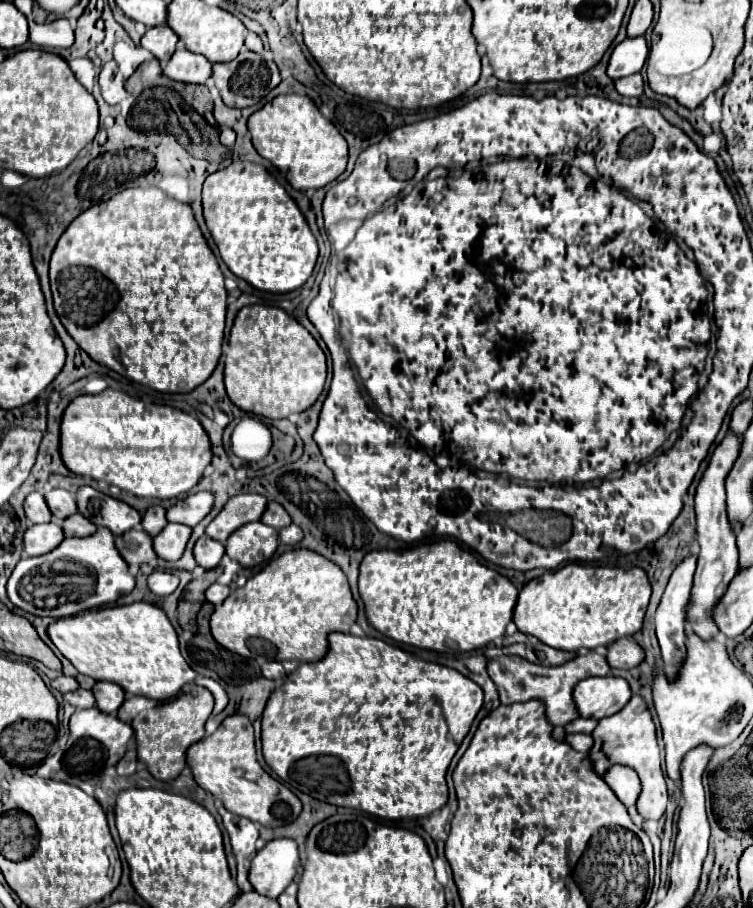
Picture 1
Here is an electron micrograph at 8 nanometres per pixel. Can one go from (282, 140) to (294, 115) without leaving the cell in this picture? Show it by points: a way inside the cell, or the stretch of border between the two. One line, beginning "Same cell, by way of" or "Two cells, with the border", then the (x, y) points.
Same cell, by way of (277, 128)

